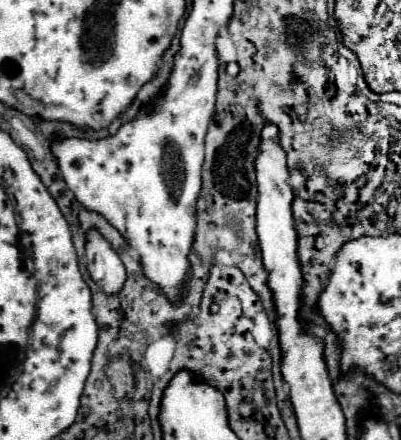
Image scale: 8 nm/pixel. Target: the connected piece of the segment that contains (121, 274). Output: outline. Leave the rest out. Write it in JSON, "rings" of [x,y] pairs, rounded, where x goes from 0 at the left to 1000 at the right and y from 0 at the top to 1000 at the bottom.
{"rings":[[[219,523],[214,532],[214,595],[219,623],[264,668],[299,664],[314,636],[309,600],[279,559],[269,559],[269,545],[249,541],[239,523]]]}

